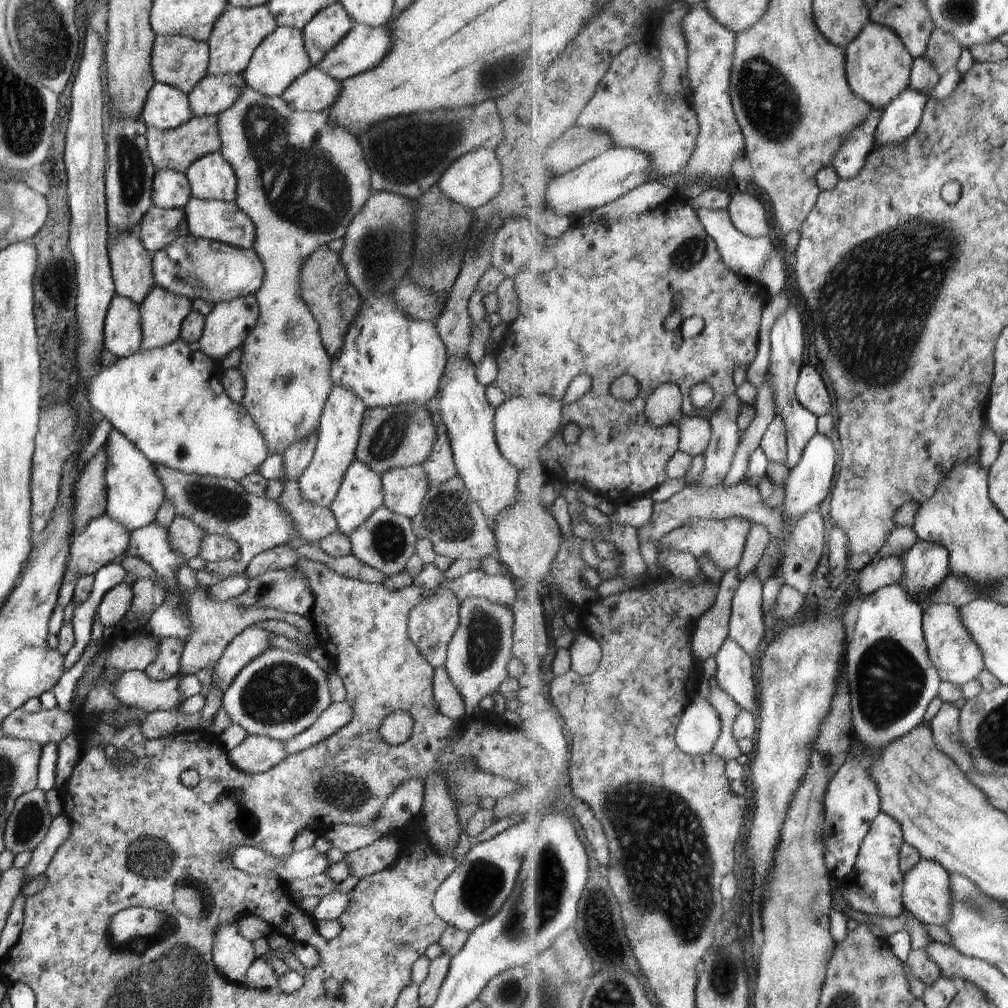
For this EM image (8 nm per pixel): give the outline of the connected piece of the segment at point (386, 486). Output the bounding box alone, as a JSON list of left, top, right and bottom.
[381,465,430,518]

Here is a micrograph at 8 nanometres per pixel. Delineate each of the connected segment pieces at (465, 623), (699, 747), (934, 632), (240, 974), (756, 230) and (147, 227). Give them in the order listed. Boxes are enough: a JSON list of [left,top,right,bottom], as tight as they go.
[[444,598,513,720],[677,696,723,756],[925,604,987,687],[212,921,256,987],[729,194,772,239],[137,205,188,254]]

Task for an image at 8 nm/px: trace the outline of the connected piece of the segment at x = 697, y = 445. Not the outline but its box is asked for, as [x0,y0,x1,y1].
[680,415,713,456]

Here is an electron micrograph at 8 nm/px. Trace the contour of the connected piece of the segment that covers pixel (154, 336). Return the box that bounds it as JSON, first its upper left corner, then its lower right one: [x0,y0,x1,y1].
[138,285,193,353]

